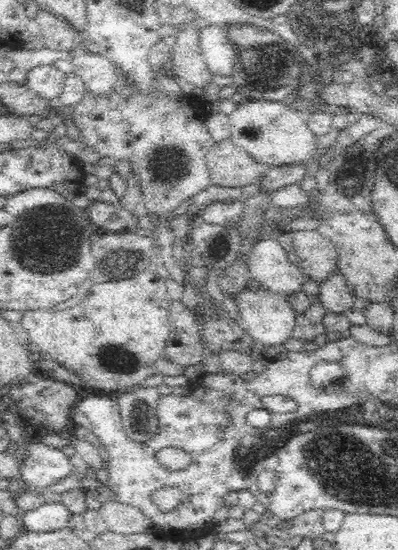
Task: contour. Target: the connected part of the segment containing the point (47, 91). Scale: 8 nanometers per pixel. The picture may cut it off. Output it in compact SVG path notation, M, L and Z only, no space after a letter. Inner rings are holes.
M51 65L34 68L26 80L26 84L30 88L29 91L33 95L38 95L49 101L60 96L64 82L66 82L66 74L60 72L58 68L52 68Z

